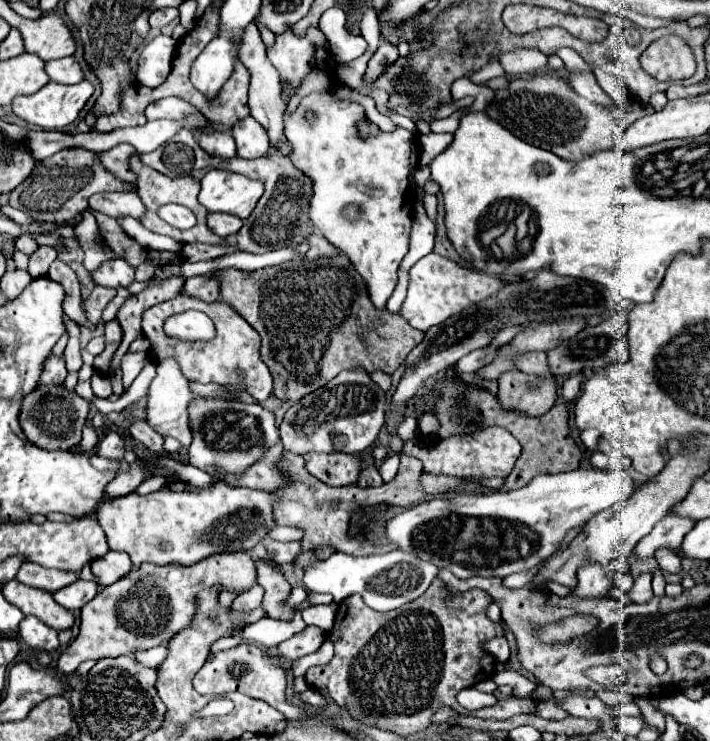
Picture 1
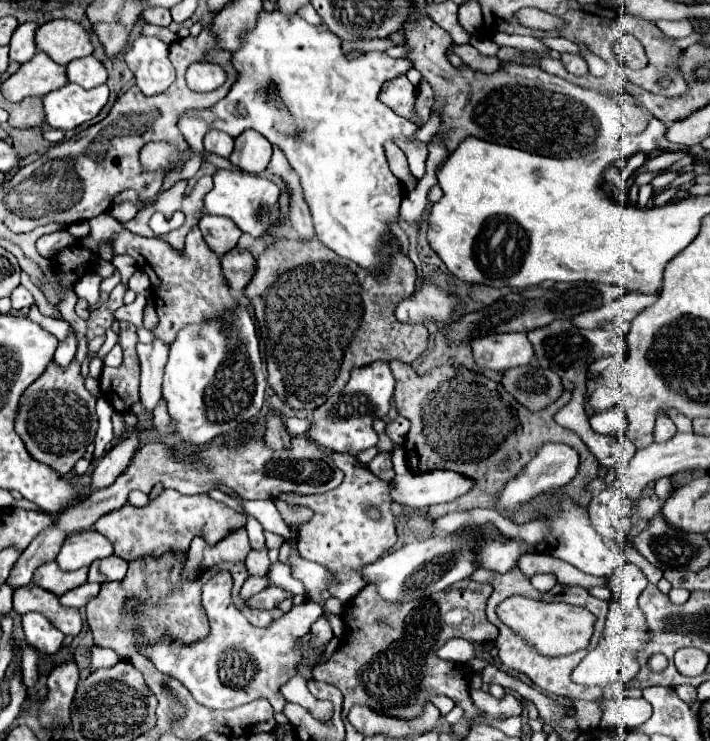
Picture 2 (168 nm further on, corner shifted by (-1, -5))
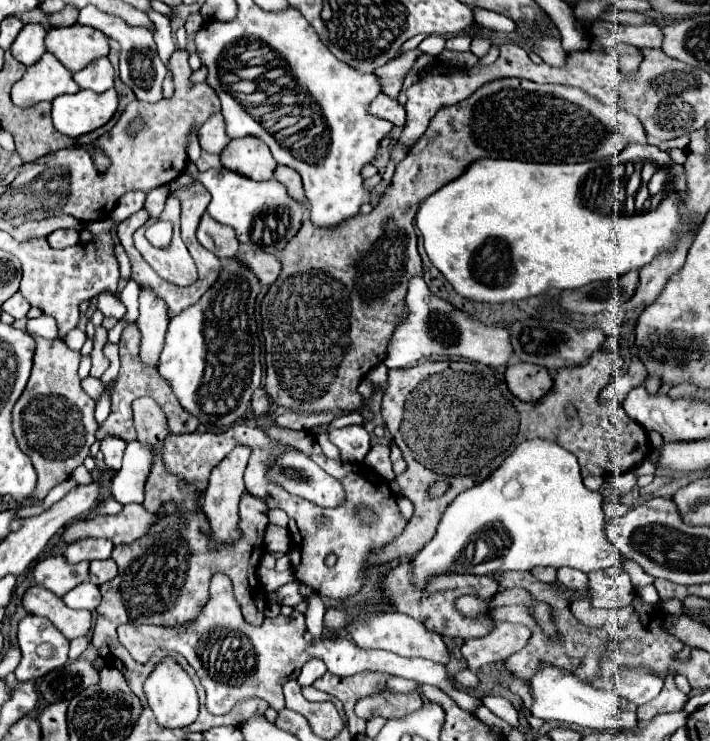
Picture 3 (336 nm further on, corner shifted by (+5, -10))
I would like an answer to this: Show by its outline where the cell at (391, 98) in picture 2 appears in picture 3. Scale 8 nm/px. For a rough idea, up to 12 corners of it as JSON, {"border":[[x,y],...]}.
{"border":[[384,93],[370,103],[370,115],[402,127],[404,107]]}

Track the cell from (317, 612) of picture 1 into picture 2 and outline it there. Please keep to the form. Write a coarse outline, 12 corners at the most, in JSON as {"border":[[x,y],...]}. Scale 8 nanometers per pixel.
{"border":[[232,576],[202,590],[210,634],[142,652],[208,708],[266,698],[302,660],[322,616],[304,600],[268,628],[230,602]]}

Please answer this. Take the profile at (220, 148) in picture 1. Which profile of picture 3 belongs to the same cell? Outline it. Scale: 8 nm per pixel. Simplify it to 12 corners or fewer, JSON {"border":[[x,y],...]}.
{"border":[[222,113],[200,127],[200,145],[208,153],[222,153],[230,143]]}

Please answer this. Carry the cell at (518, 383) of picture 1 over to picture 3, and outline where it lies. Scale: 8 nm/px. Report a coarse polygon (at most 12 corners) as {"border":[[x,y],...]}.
{"border":[[514,361],[506,383],[520,401],[538,401],[552,387],[546,367]]}

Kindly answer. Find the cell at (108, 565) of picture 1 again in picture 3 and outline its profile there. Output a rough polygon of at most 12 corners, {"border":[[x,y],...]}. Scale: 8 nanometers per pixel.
{"border":[[114,559],[92,561],[90,581],[102,585],[114,579],[118,567]]}

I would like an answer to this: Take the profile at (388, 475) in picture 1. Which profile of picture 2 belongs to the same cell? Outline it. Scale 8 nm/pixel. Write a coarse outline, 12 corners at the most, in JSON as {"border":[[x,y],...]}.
{"border":[[403,448],[392,452],[396,475],[410,471]]}

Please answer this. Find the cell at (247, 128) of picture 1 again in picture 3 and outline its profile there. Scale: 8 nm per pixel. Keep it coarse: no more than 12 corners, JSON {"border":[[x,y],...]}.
{"border":[[254,137],[232,139],[222,167],[268,181],[278,163]]}

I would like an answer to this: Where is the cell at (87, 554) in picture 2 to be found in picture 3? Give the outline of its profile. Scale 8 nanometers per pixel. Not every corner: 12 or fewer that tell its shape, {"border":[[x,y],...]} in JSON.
{"border":[[78,539],[68,545],[68,563],[108,559],[110,539]]}

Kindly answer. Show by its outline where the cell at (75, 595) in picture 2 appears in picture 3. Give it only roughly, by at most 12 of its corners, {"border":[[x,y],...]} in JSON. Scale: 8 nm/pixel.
{"border":[[94,583],[70,589],[62,599],[72,609],[94,611],[102,595]]}

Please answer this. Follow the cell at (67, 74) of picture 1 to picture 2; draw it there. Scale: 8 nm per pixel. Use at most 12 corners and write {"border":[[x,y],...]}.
{"border":[[94,56],[66,64],[68,82],[96,88],[108,78]]}

